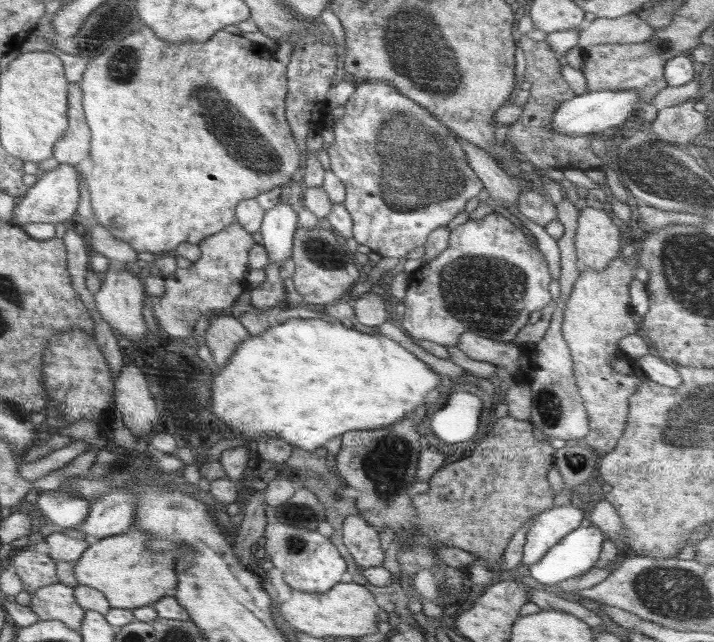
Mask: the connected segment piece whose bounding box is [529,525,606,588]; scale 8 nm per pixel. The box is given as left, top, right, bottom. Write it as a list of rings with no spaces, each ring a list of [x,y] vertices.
[[[597,526],[575,528],[564,536],[558,544],[550,548],[541,560],[529,566],[530,576],[536,578],[542,584],[554,584],[554,588],[557,588],[557,584],[562,580],[586,574],[591,568],[595,567],[605,541],[604,532]]]

